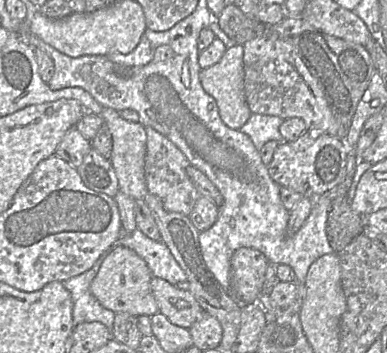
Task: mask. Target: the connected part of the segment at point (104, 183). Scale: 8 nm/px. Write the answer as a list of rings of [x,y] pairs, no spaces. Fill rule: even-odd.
[[[94,148],[87,153],[78,172],[84,184],[91,190],[115,197],[119,182],[109,159],[101,156]]]

